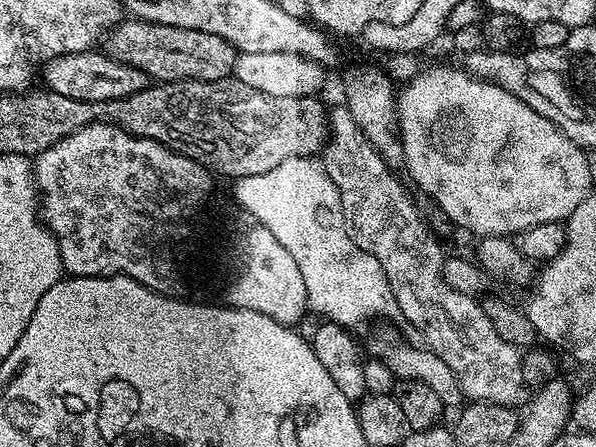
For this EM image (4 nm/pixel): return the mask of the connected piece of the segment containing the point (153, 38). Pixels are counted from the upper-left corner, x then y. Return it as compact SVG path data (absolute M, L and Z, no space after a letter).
M125 19L120 25L113 26L104 38L104 45L103 53L106 57L143 71L146 78L157 83L182 79L190 81L226 80L233 72L233 65L237 62L238 55L238 51L234 49L233 45L219 35L208 34L207 31L187 30L183 27L157 25L155 22L138 19Z

